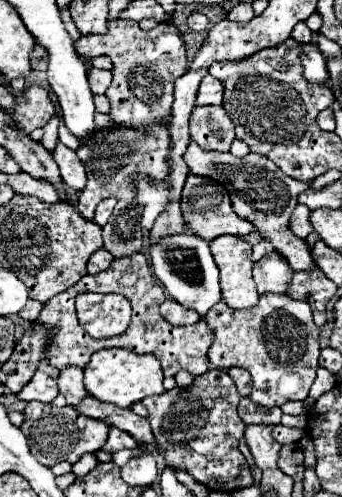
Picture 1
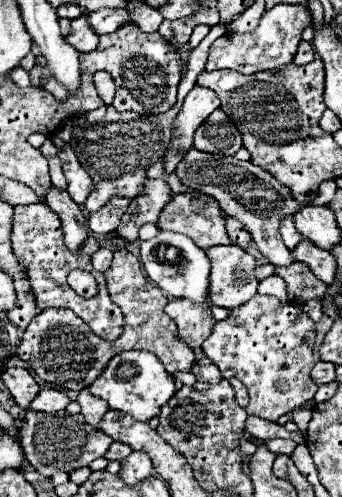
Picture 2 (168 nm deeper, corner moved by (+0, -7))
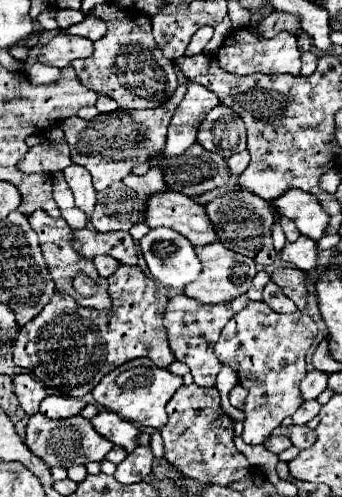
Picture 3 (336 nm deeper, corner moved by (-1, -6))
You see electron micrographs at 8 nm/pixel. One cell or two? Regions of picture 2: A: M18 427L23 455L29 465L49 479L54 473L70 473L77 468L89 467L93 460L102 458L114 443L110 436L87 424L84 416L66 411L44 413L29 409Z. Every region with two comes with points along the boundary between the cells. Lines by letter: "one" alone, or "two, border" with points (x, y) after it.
A: one

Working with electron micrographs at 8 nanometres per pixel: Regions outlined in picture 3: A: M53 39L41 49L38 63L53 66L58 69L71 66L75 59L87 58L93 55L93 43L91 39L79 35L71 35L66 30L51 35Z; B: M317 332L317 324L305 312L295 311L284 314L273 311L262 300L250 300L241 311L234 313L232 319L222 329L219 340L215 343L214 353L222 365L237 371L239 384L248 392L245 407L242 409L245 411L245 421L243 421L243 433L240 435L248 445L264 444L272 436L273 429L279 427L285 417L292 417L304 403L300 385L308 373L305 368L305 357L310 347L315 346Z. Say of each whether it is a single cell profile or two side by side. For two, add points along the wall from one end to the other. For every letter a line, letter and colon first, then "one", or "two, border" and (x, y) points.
A: one
B: one

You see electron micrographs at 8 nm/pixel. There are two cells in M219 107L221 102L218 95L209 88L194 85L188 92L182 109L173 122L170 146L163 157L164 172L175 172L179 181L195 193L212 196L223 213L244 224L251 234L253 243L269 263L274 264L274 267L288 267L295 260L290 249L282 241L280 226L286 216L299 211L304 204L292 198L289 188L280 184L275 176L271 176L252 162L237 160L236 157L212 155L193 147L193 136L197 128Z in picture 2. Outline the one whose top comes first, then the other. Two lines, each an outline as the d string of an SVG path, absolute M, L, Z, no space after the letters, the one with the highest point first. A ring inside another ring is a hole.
M194 85L176 115L172 127L172 139L164 155L164 172L172 174L186 153L193 147L193 136L200 124L221 107L220 99L209 88Z
M190 148L185 158L175 168L176 176L184 186L195 193L212 196L223 213L240 220L248 232L253 243L274 267L288 267L295 262L290 249L281 238L280 226L286 216L303 207L303 203L292 198L289 188L280 184L275 176L271 176L263 168L250 161L237 160L236 157L212 155L207 152Z

